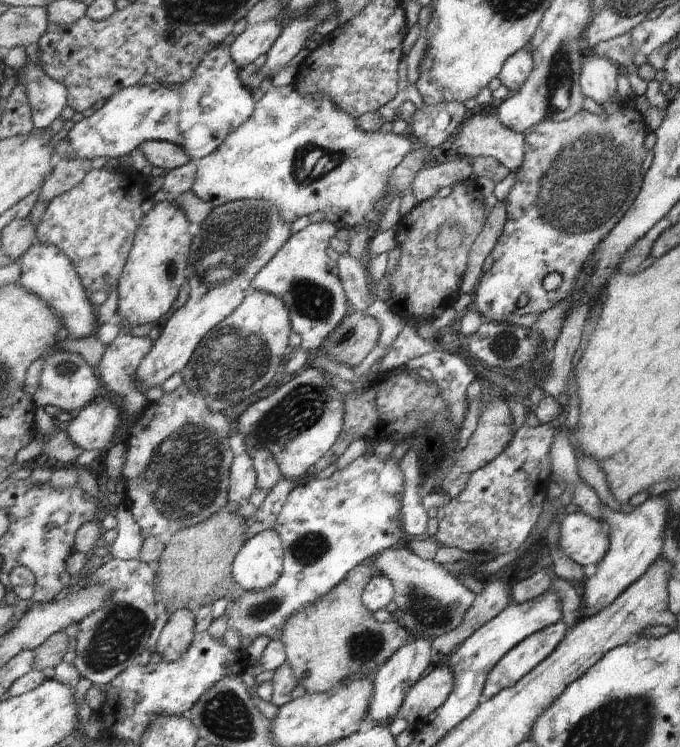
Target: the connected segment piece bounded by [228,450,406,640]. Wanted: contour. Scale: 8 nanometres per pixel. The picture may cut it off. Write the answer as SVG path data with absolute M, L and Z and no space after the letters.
M371 450L368 453L371 455L361 455L346 467L335 470L330 477L319 479L313 477L308 481L301 481L290 492L275 528L282 536L286 548L283 574L271 588L247 591L245 597L232 602L236 610L229 616L229 629L235 629L242 638L253 640L261 635L272 638L281 633L282 636L282 630L291 615L317 603L342 583L355 567L367 559L373 560L375 555L395 546L405 536L404 522L400 522L399 518L406 478L403 478L399 461L392 454L383 460Z

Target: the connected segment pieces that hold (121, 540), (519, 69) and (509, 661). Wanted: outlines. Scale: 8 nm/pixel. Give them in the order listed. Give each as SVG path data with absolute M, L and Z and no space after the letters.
M122 504L117 512L119 533L116 541L111 544L109 552L118 559L139 559L142 553L145 538L135 517L131 514L127 504Z
M525 48L507 60L498 78L510 93L515 93L529 80L534 64L533 52L530 48Z
M563 620L536 632L508 652L488 676L484 699L492 699L503 689L514 687L526 674L534 671L563 642L569 631Z

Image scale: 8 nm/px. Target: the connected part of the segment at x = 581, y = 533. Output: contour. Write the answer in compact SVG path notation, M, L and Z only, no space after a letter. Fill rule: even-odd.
M577 512L561 516L560 547L581 566L598 565L610 551L611 527L607 521Z

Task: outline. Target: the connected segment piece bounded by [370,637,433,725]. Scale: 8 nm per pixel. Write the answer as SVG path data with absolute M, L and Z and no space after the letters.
M427 637L412 638L405 646L402 646L386 663L378 668L374 676L374 695L370 704L370 717L377 725L388 725L398 716L407 693L414 684L423 676L423 672L429 668L432 662L432 640Z

